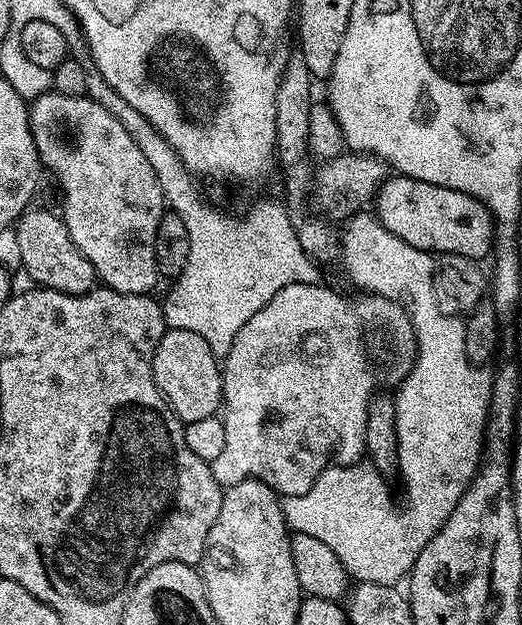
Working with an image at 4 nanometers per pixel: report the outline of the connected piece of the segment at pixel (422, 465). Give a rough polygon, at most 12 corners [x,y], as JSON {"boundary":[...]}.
{"boundary":[[368,210],[349,278],[406,306],[404,505],[370,462],[283,497],[353,581],[396,586],[482,459],[493,373],[430,307],[429,253]]}

